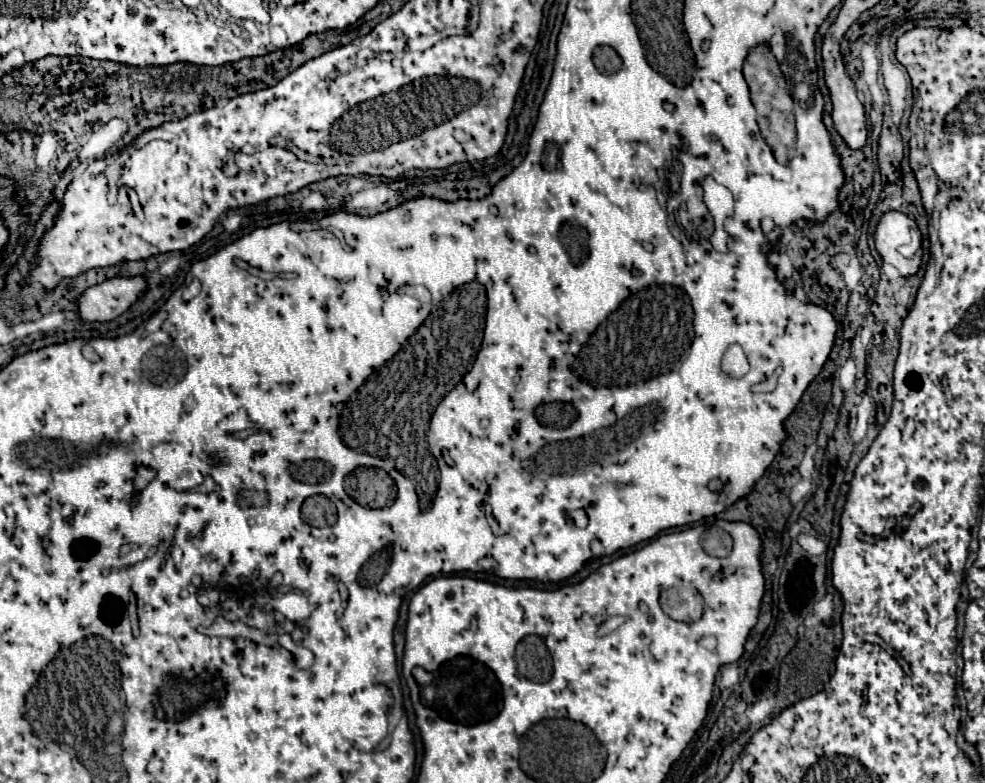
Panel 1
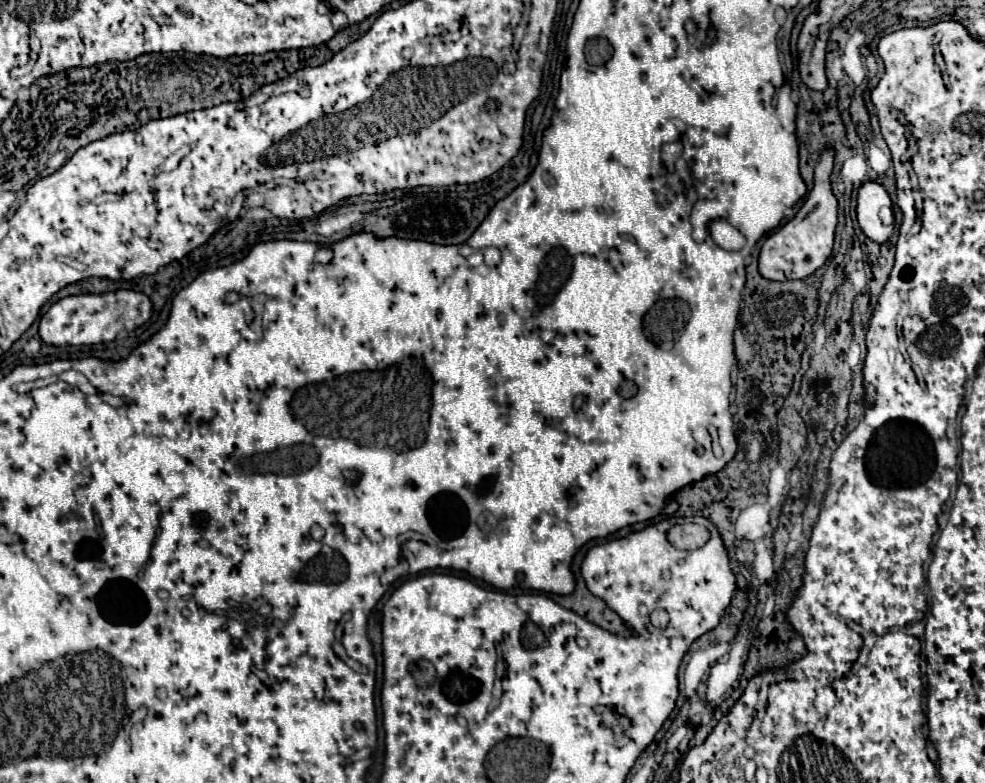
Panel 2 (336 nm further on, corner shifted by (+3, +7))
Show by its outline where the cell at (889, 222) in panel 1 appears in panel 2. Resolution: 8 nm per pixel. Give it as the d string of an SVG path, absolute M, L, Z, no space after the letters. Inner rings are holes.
M869 181L859 189L859 193L857 193L859 227L871 241L881 243L881 245L889 243L889 239L893 235L893 227L883 227L879 221L877 213L883 205L893 205L893 203L891 203L891 197L887 195L887 191L879 183Z

